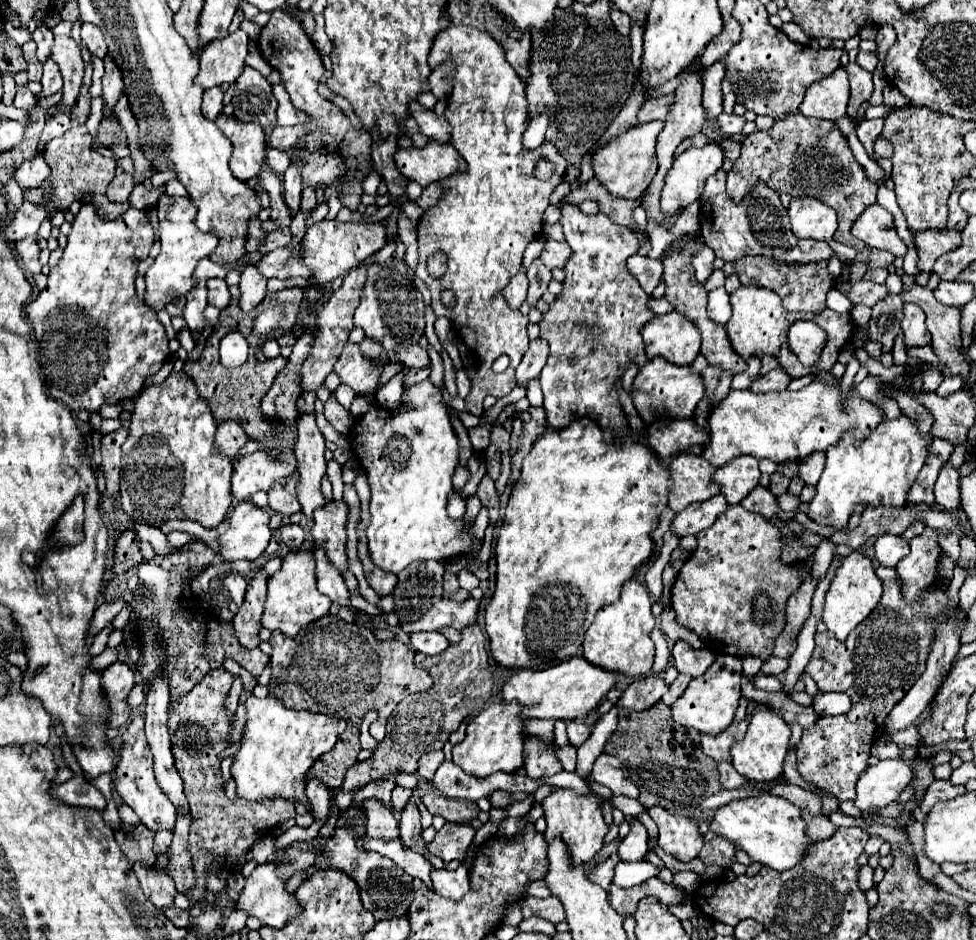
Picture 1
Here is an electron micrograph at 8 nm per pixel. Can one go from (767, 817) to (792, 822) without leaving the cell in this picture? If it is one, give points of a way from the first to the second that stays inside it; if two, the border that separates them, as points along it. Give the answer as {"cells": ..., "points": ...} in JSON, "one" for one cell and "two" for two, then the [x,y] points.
{"cells":"one","points":[[777,828]]}

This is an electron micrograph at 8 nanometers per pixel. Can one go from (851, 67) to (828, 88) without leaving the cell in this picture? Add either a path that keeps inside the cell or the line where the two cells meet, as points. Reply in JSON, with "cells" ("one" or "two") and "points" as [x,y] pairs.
{"cells":"two","points":[[845,67],[845,71],[848,73],[848,80],[850,85],[850,99],[847,107],[847,111],[849,113]]}

